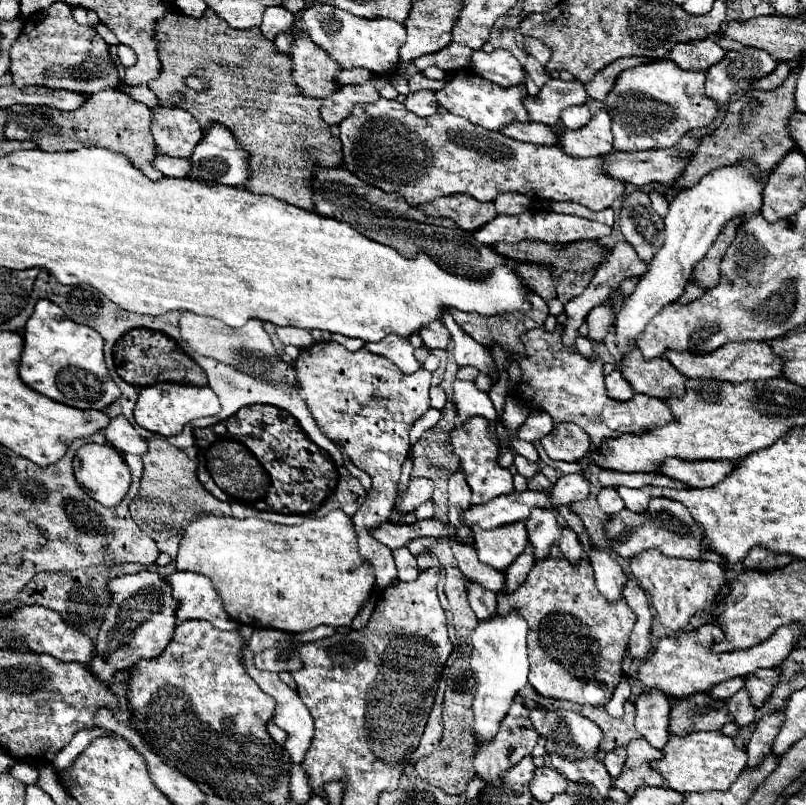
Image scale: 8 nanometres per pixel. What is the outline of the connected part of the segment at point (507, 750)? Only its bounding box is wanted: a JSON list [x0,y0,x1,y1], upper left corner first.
[473,695,539,783]

